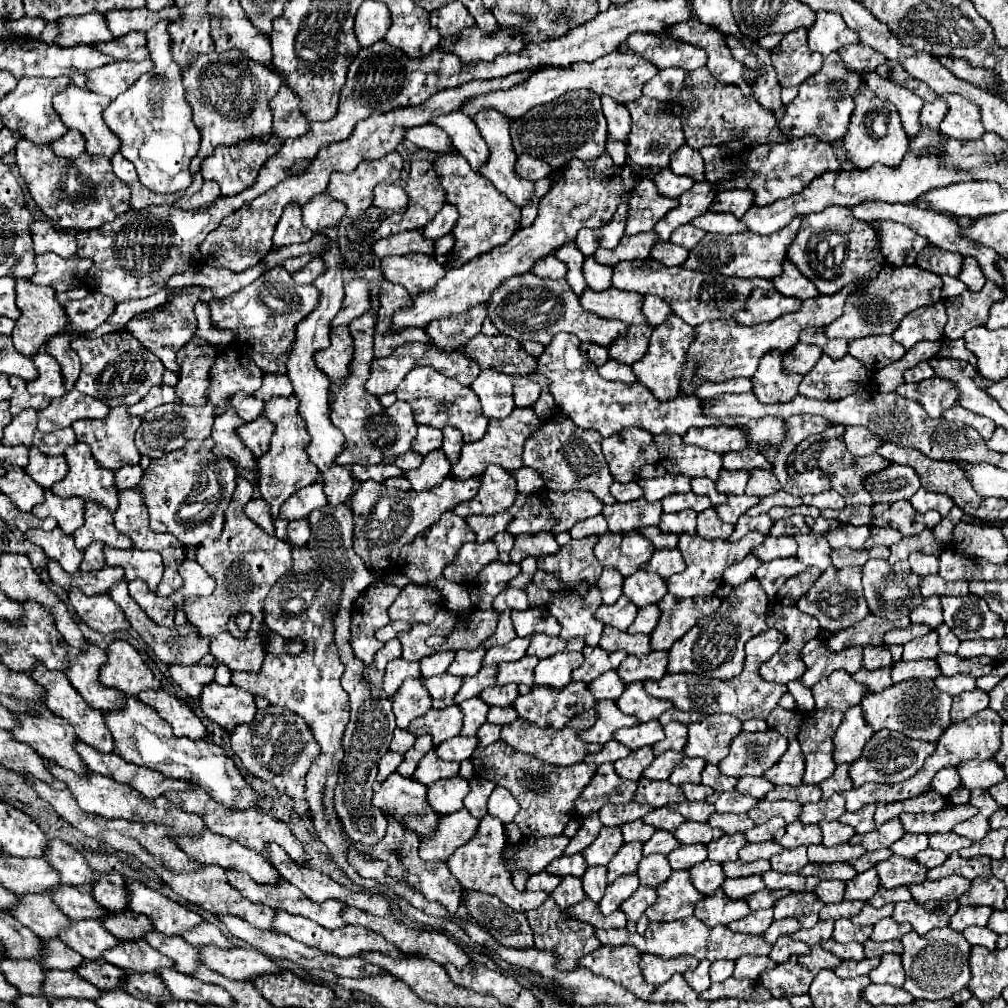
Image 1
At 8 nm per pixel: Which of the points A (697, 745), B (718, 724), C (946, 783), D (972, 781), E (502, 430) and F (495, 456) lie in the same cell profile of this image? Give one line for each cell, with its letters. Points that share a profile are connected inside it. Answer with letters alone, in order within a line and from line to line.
A B
C
D
E F

